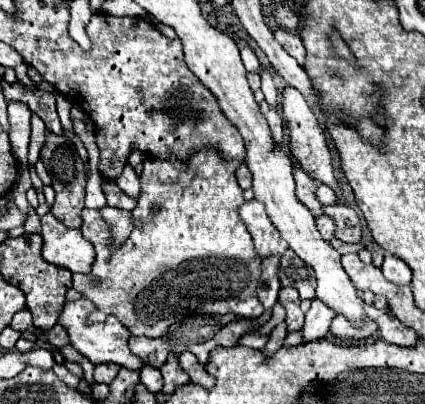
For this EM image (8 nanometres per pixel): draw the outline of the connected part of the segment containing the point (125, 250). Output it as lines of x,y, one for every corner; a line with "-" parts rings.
204,148
204,150
194,152
188,162
182,162
176,156
170,156
166,160
146,158
144,160
144,170
142,170
142,176
140,176
140,198
138,198
136,208
132,210
134,230
132,230
132,234
128,236
128,240
122,246
114,246
112,244
110,228
104,222
100,210
84,208
84,214
82,214
84,224
82,224
80,232
82,232
84,238
88,238
94,244
94,248
96,248
96,262
94,262
92,272
88,276
82,276
82,274
74,276
74,288
84,298
88,298
94,304
94,312
90,314
88,324
102,322
102,320
106,320
106,316
114,314
120,322
124,322
124,326
130,330
130,334
134,334
134,336
148,336
148,338
160,338
160,336
168,334
168,328
174,322
186,320
186,318
196,316
196,314
226,314
226,312
234,312
234,314
238,314
242,318
258,318
258,316
262,316
264,308
262,308
262,304
260,304
260,300
256,296
256,286
258,286
258,280
260,280
260,274
262,274
262,268
260,268
262,258
256,254
254,242
250,238
250,232
244,226
244,222
240,220
240,216
238,216
238,208
244,204
244,190
238,186
238,180
236,180
236,170
238,170
240,164
242,164
242,160
224,160
224,156
220,156
220,152
214,150
214,148

